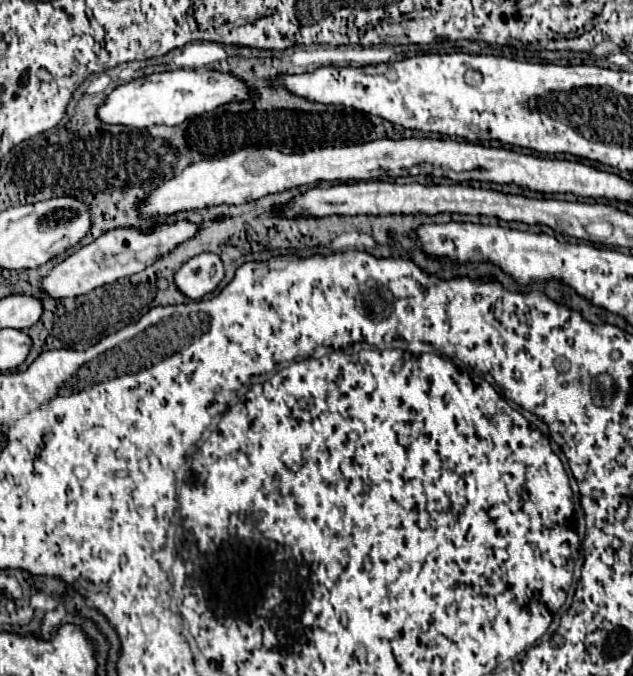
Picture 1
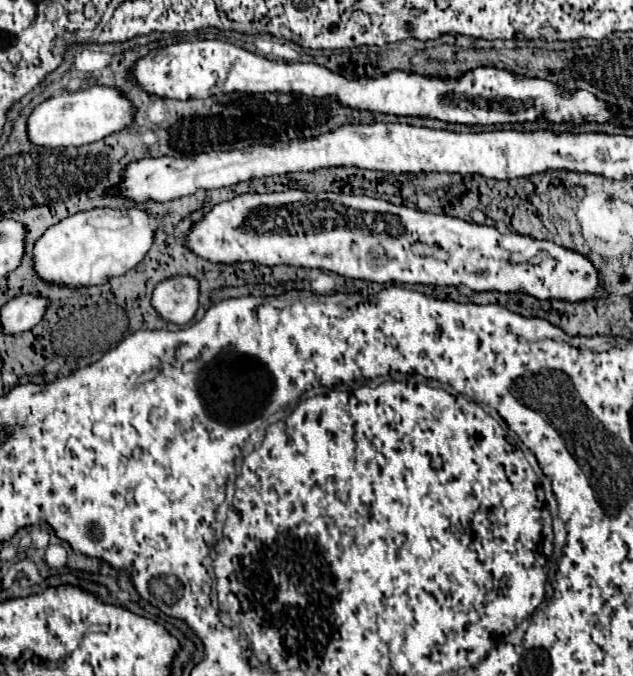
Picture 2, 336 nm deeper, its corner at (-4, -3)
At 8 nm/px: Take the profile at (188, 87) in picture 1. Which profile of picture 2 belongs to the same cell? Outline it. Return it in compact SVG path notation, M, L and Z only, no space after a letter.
M91 86L73 94L55 94L33 108L27 120L27 138L35 146L59 148L59 146L83 146L103 140L109 134L123 130L131 124L135 108L115 88Z

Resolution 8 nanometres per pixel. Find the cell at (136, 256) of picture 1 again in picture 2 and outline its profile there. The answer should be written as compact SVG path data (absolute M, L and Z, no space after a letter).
M31 294L9 300L1 308L3 334L15 336L15 334L31 330L43 318L43 308L47 308L47 300L39 296L31 296Z

